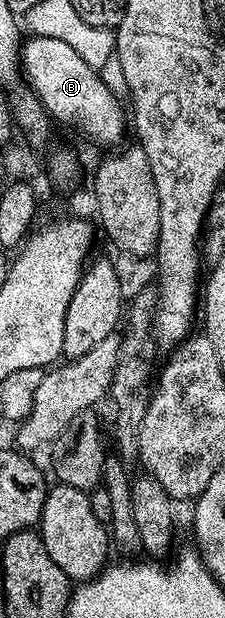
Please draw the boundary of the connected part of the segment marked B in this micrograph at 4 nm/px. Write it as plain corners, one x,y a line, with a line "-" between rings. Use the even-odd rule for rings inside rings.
34,35
26,38
21,48
21,70
29,90
35,92
37,100
45,106
54,120
62,119
65,123
74,123
87,138
102,143
105,149
112,148
124,140
121,138
125,135
125,127
127,131
126,108
125,111
121,108
121,103
113,96
112,89
97,76
100,74
91,65
87,65
87,61
83,61
83,57
79,57
79,53
75,53
75,49
71,49
71,45
59,41
59,37

